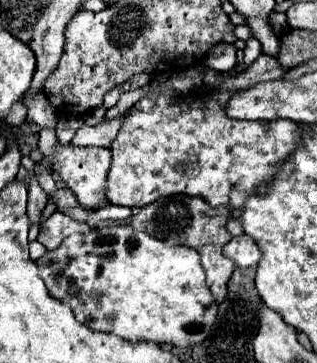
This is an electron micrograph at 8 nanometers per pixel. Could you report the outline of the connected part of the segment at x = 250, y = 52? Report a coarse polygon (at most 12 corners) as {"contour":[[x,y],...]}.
{"contour":[[249,38],[245,46],[245,66],[251,66],[261,54],[259,40]]}

